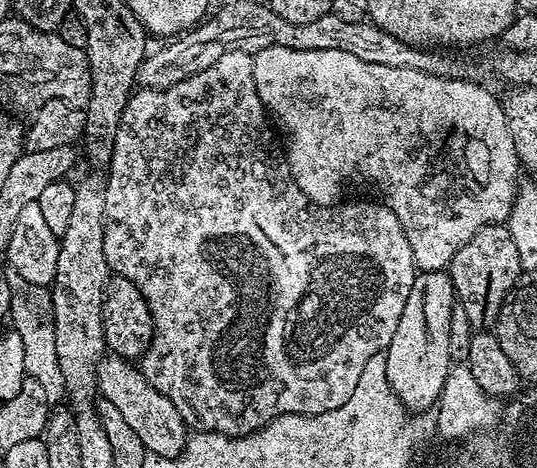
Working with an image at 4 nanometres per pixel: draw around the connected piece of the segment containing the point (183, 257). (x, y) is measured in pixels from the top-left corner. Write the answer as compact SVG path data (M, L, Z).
M247 50L227 52L223 56L219 56L219 60L215 64L211 64L211 68L203 68L203 72L195 72L191 76L187 76L187 80L179 80L179 84L168 86L166 90L141 88L130 97L127 108L121 117L119 132L115 136L113 159L109 161L107 167L105 199L107 200L107 208L105 209L103 252L107 256L109 269L113 274L131 280L131 284L135 284L135 288L139 288L139 292L143 292L143 296L147 300L147 308L153 317L153 339L139 359L141 374L160 394L167 396L171 400L171 404L175 404L175 408L179 408L179 416L183 416L186 423L198 422L201 425L198 427L202 431L211 434L238 438L263 428L271 420L275 420L284 414L322 414L347 404L347 400L351 400L351 392L355 392L355 384L359 384L359 376L363 373L367 360L371 360L371 356L376 354L384 354L385 349L391 344L391 336L395 336L395 328L399 328L399 316L403 316L403 308L407 305L407 296L411 296L411 284L415 284L419 273L417 266L413 263L411 244L407 244L403 224L399 224L399 216L395 216L395 212L391 212L391 208L384 206L381 201L349 202L350 200L345 200L340 203L338 208L337 206L317 206L310 198L303 196L299 184L295 184L295 180L291 176L289 161L285 158L282 143L275 137L275 130L266 115L265 105L259 100L259 92L255 88L253 54Z

